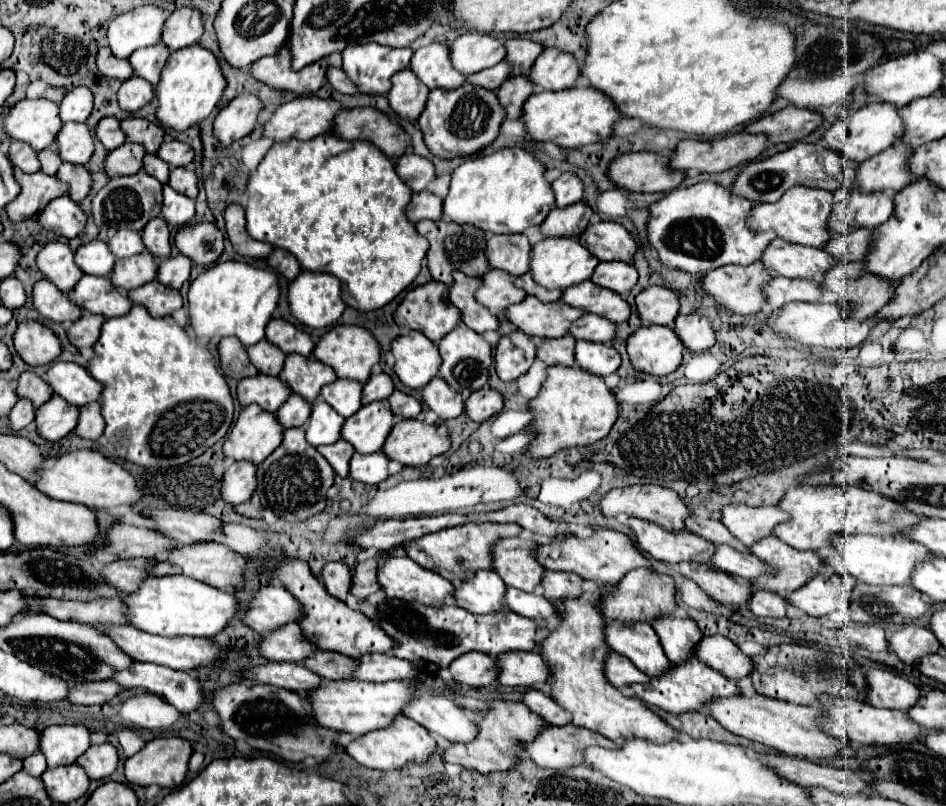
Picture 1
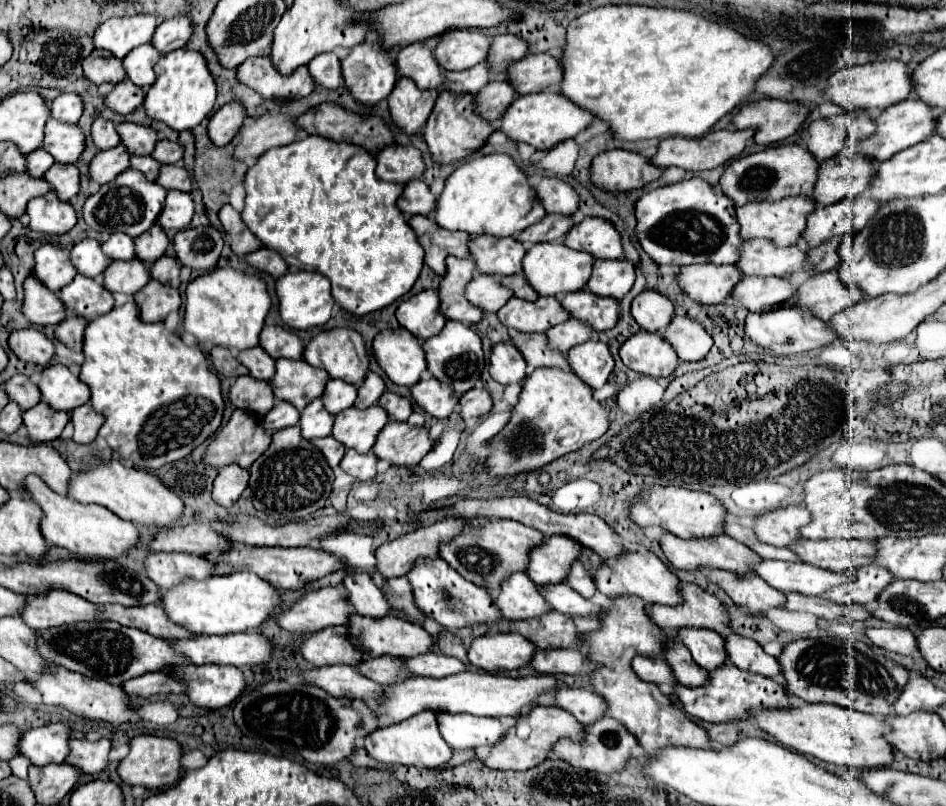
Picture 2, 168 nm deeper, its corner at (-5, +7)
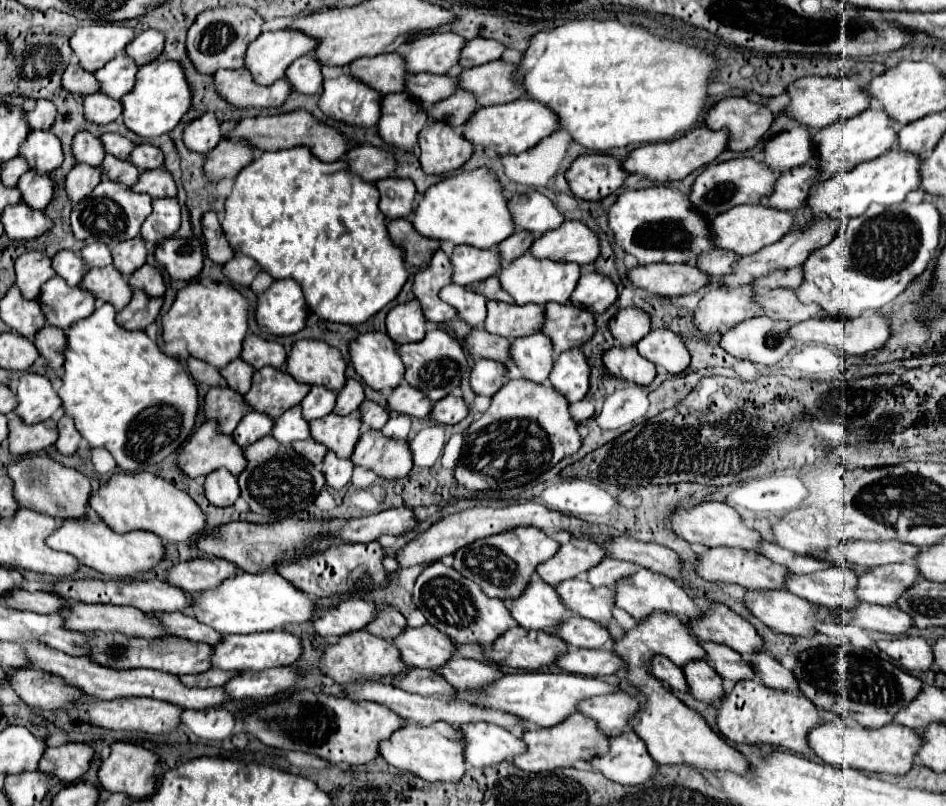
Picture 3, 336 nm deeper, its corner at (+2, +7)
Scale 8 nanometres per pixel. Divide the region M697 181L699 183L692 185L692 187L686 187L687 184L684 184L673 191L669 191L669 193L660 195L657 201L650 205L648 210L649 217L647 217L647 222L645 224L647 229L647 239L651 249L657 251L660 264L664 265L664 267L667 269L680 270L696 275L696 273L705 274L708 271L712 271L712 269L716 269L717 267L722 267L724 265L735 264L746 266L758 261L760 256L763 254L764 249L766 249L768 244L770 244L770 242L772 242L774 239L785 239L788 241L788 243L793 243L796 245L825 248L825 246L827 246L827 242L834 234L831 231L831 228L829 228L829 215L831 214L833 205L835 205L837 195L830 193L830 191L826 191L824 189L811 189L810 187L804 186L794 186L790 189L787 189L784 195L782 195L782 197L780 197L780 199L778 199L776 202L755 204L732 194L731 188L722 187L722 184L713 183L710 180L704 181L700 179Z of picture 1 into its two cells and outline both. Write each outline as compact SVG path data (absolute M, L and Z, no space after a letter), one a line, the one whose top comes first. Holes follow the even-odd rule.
M697 180L699 183L686 187L687 184L660 195L655 203L650 205L649 217L645 224L647 239L652 250L657 251L660 264L667 269L680 270L686 273L705 274L712 269L724 265L750 265L760 259L764 249L772 240L777 239L774 231L750 230L747 218L755 203L744 200L732 194L731 188L722 187L722 184L710 180Z
M794 186L787 189L776 202L755 204L748 215L747 226L755 232L774 231L777 238L785 239L788 243L825 248L834 234L829 228L829 215L836 200L837 195L830 191Z

